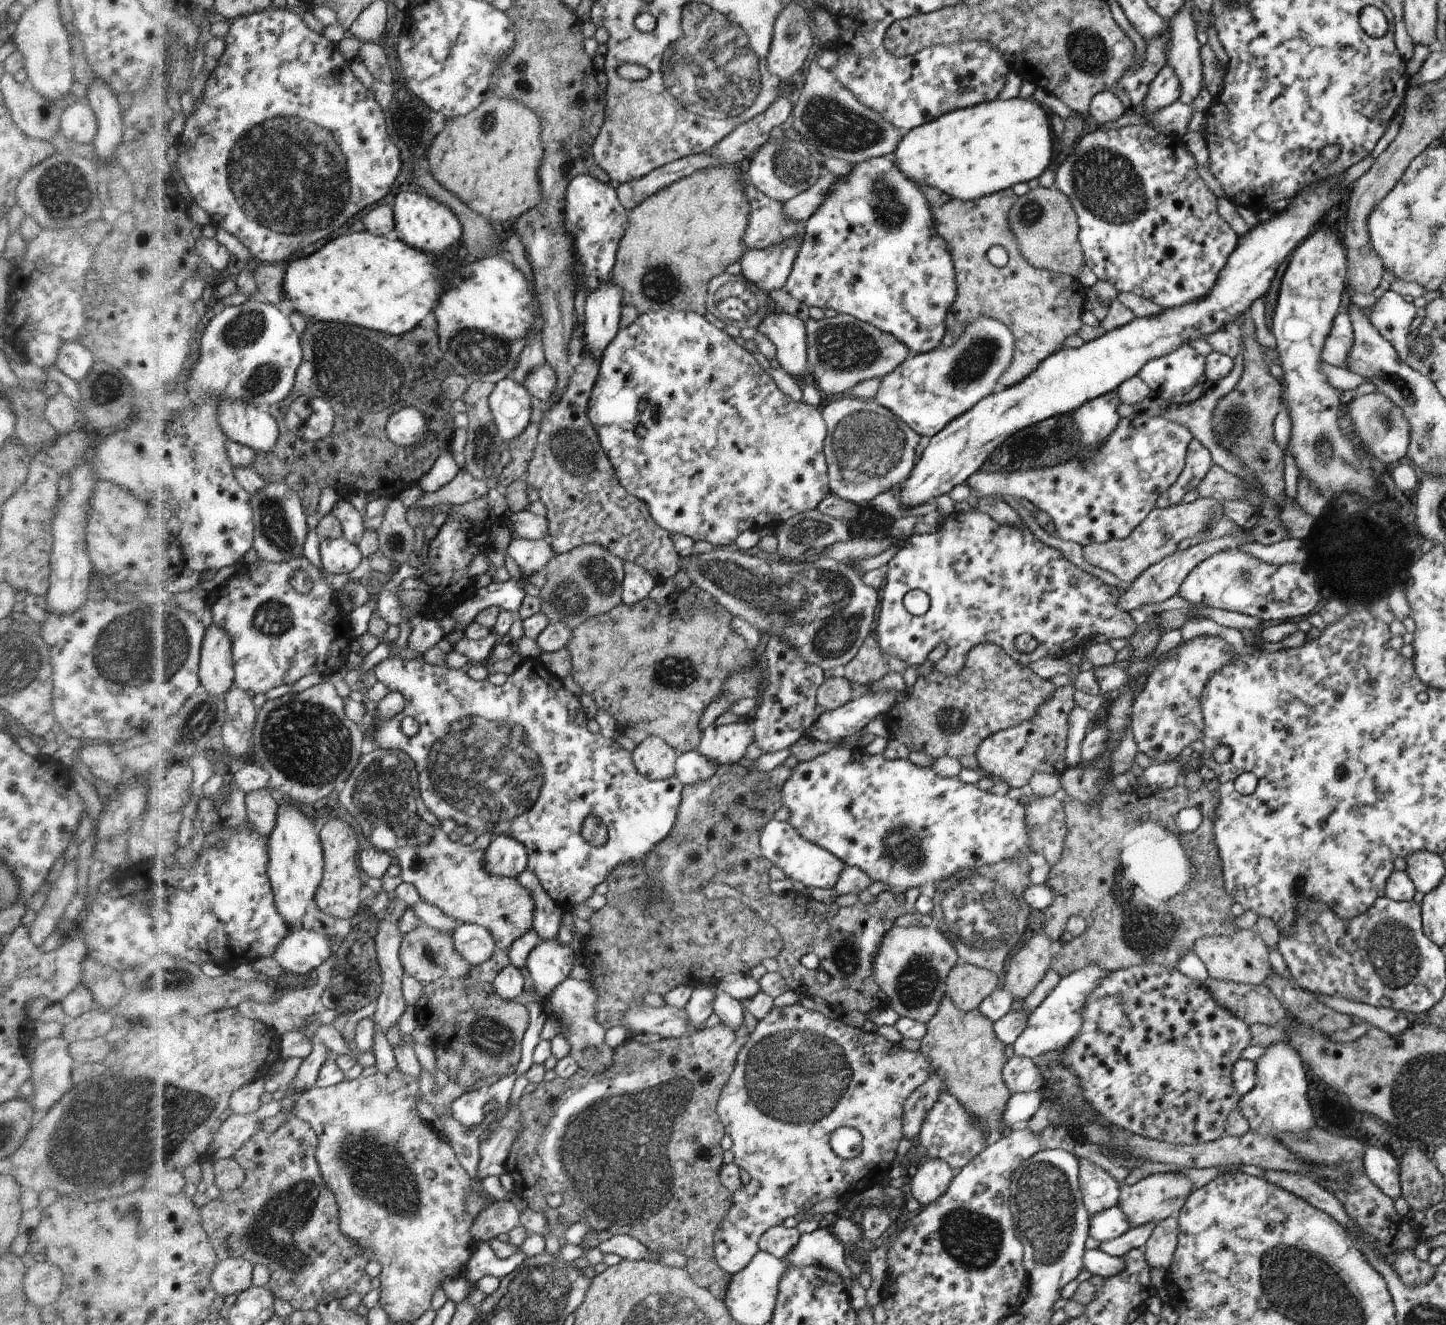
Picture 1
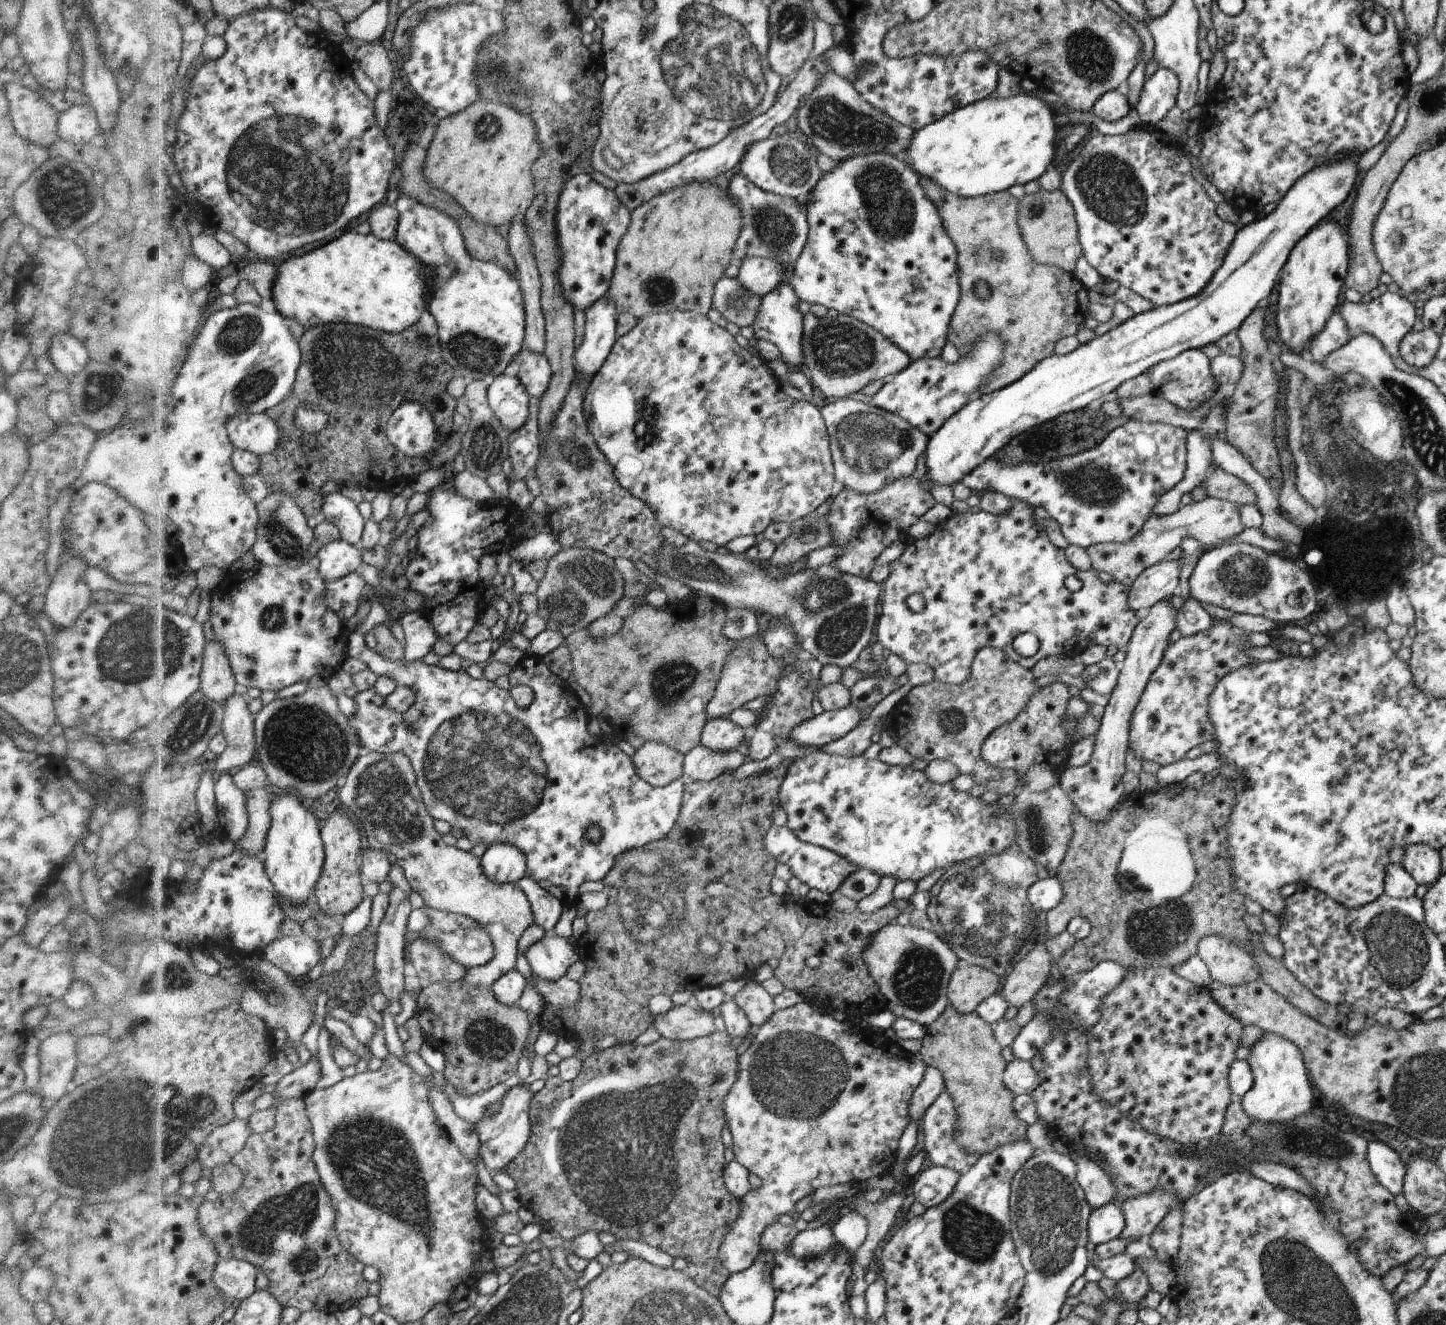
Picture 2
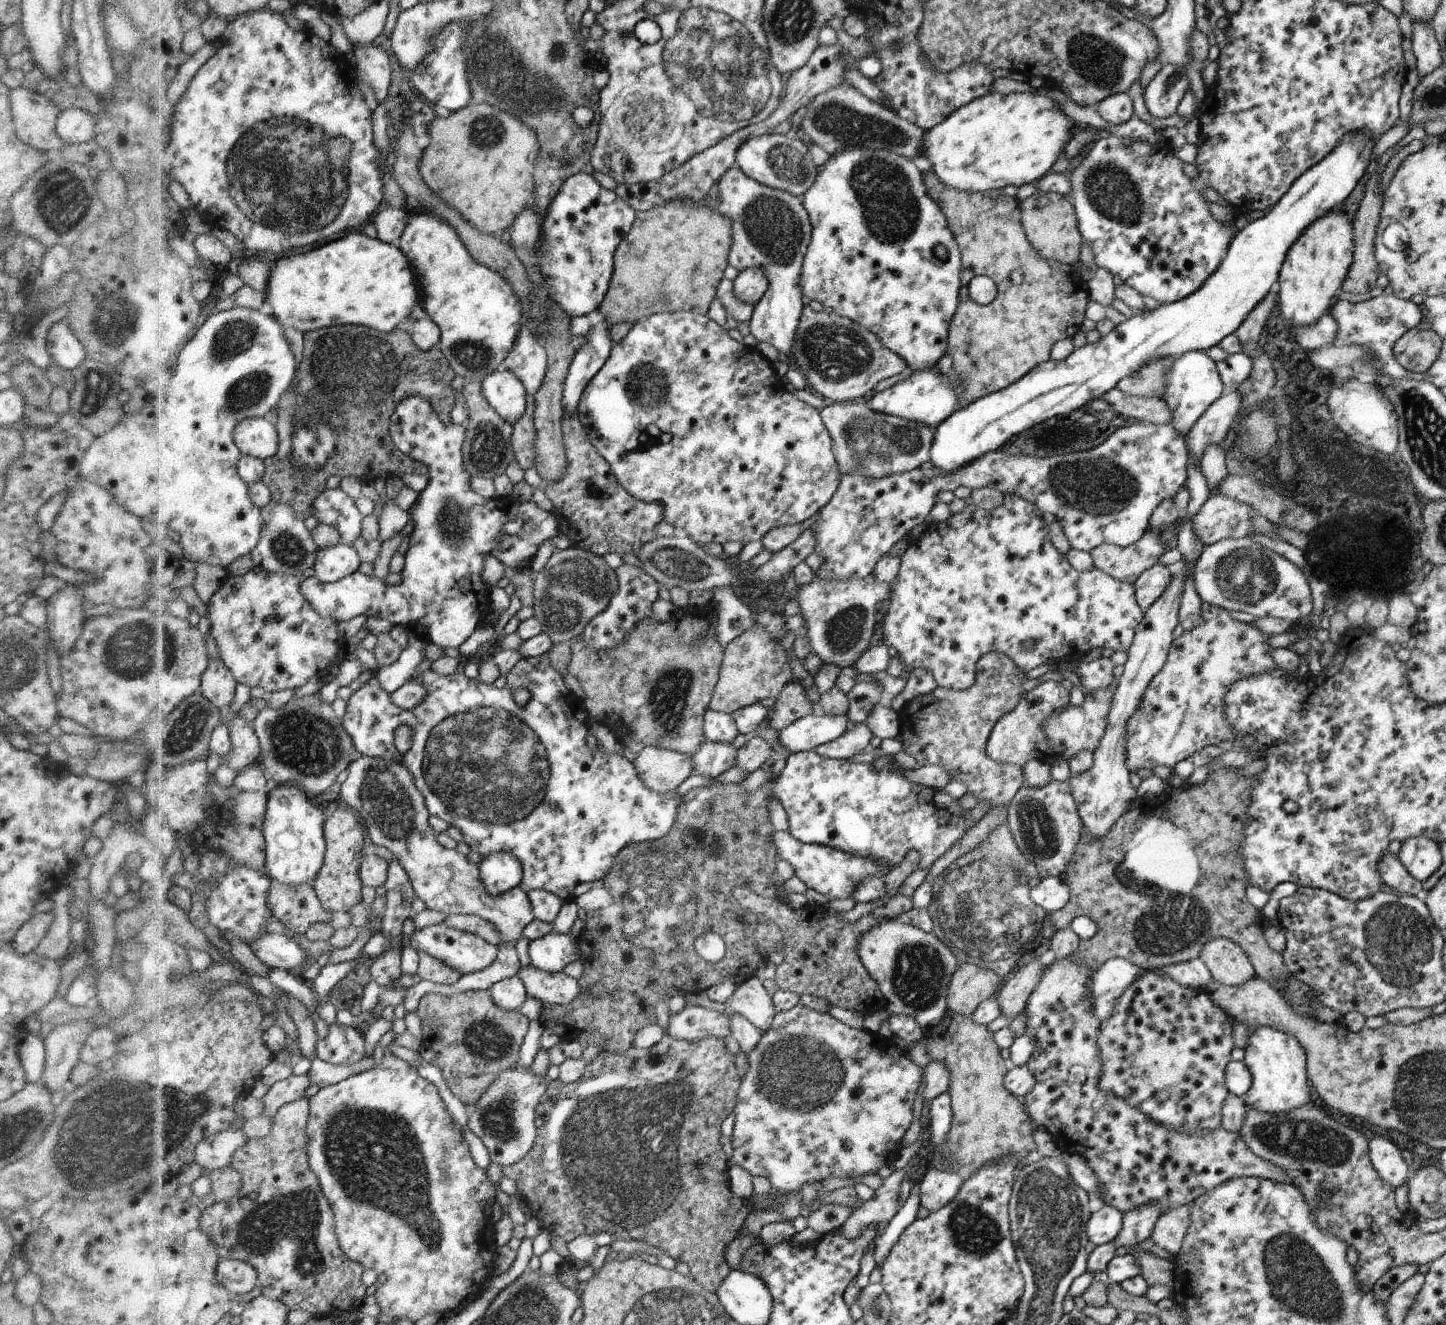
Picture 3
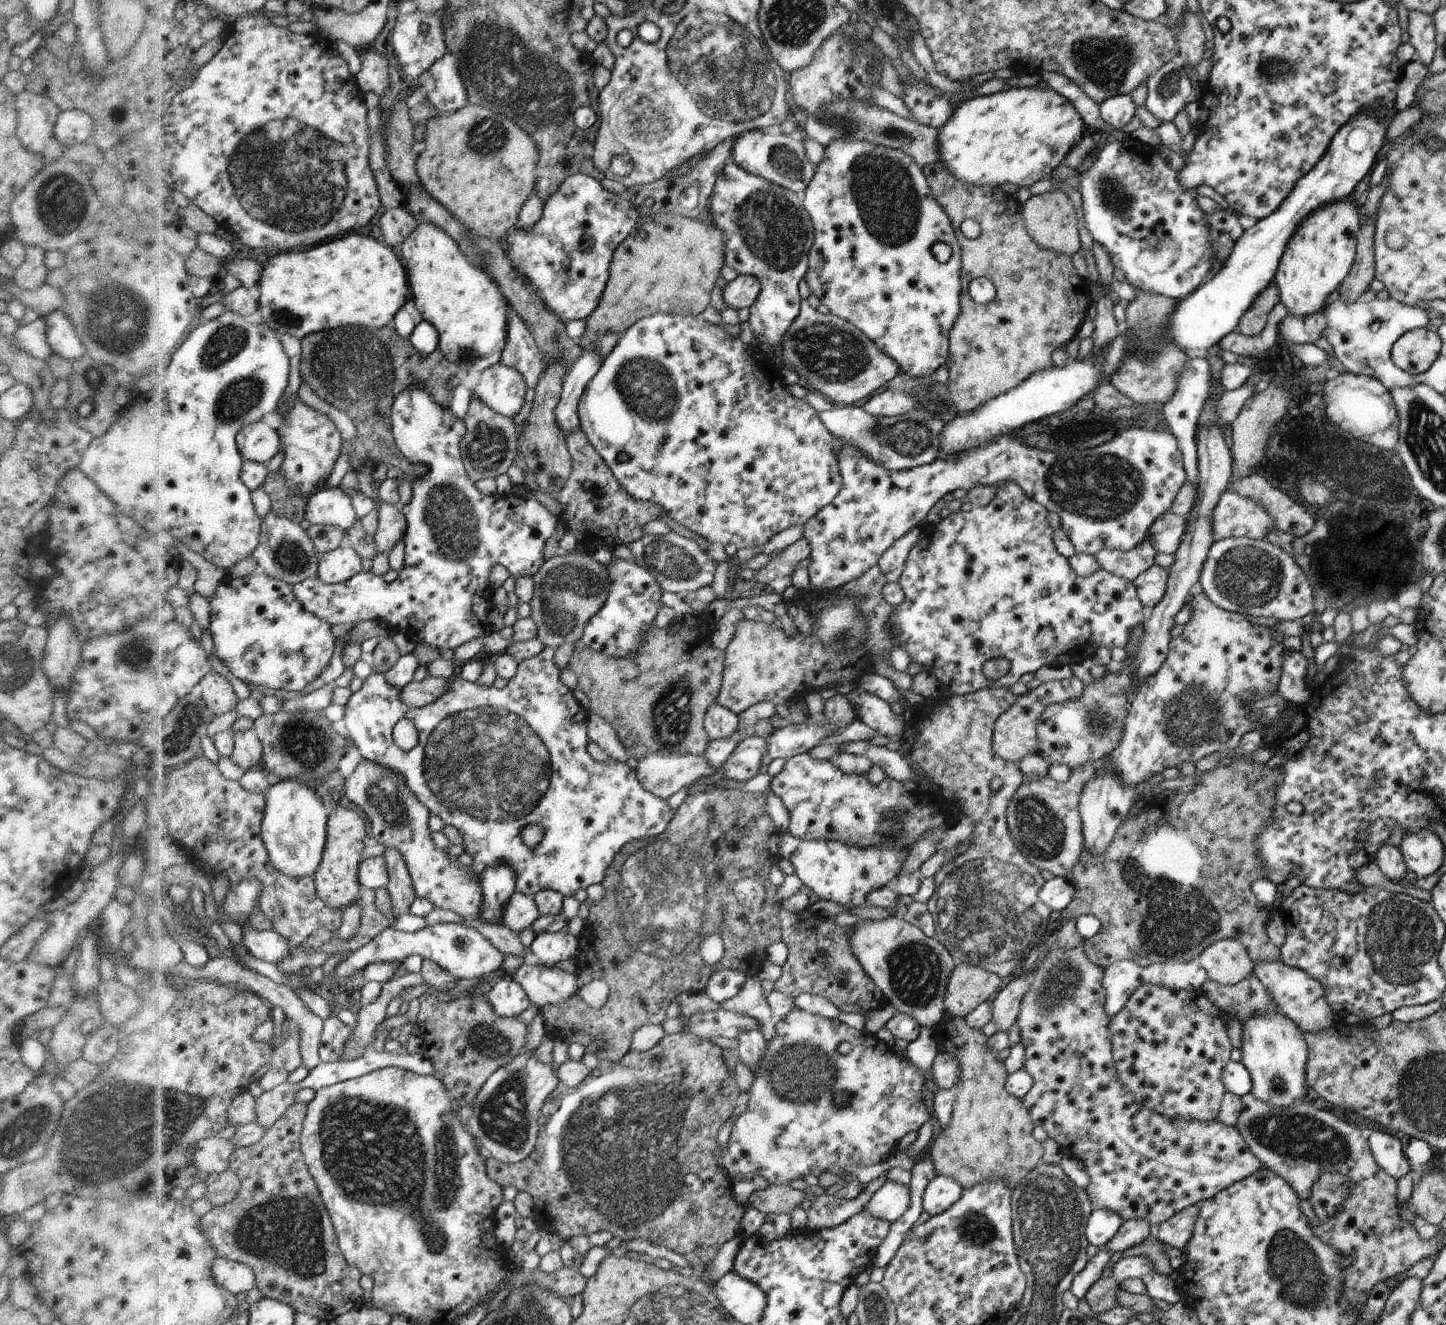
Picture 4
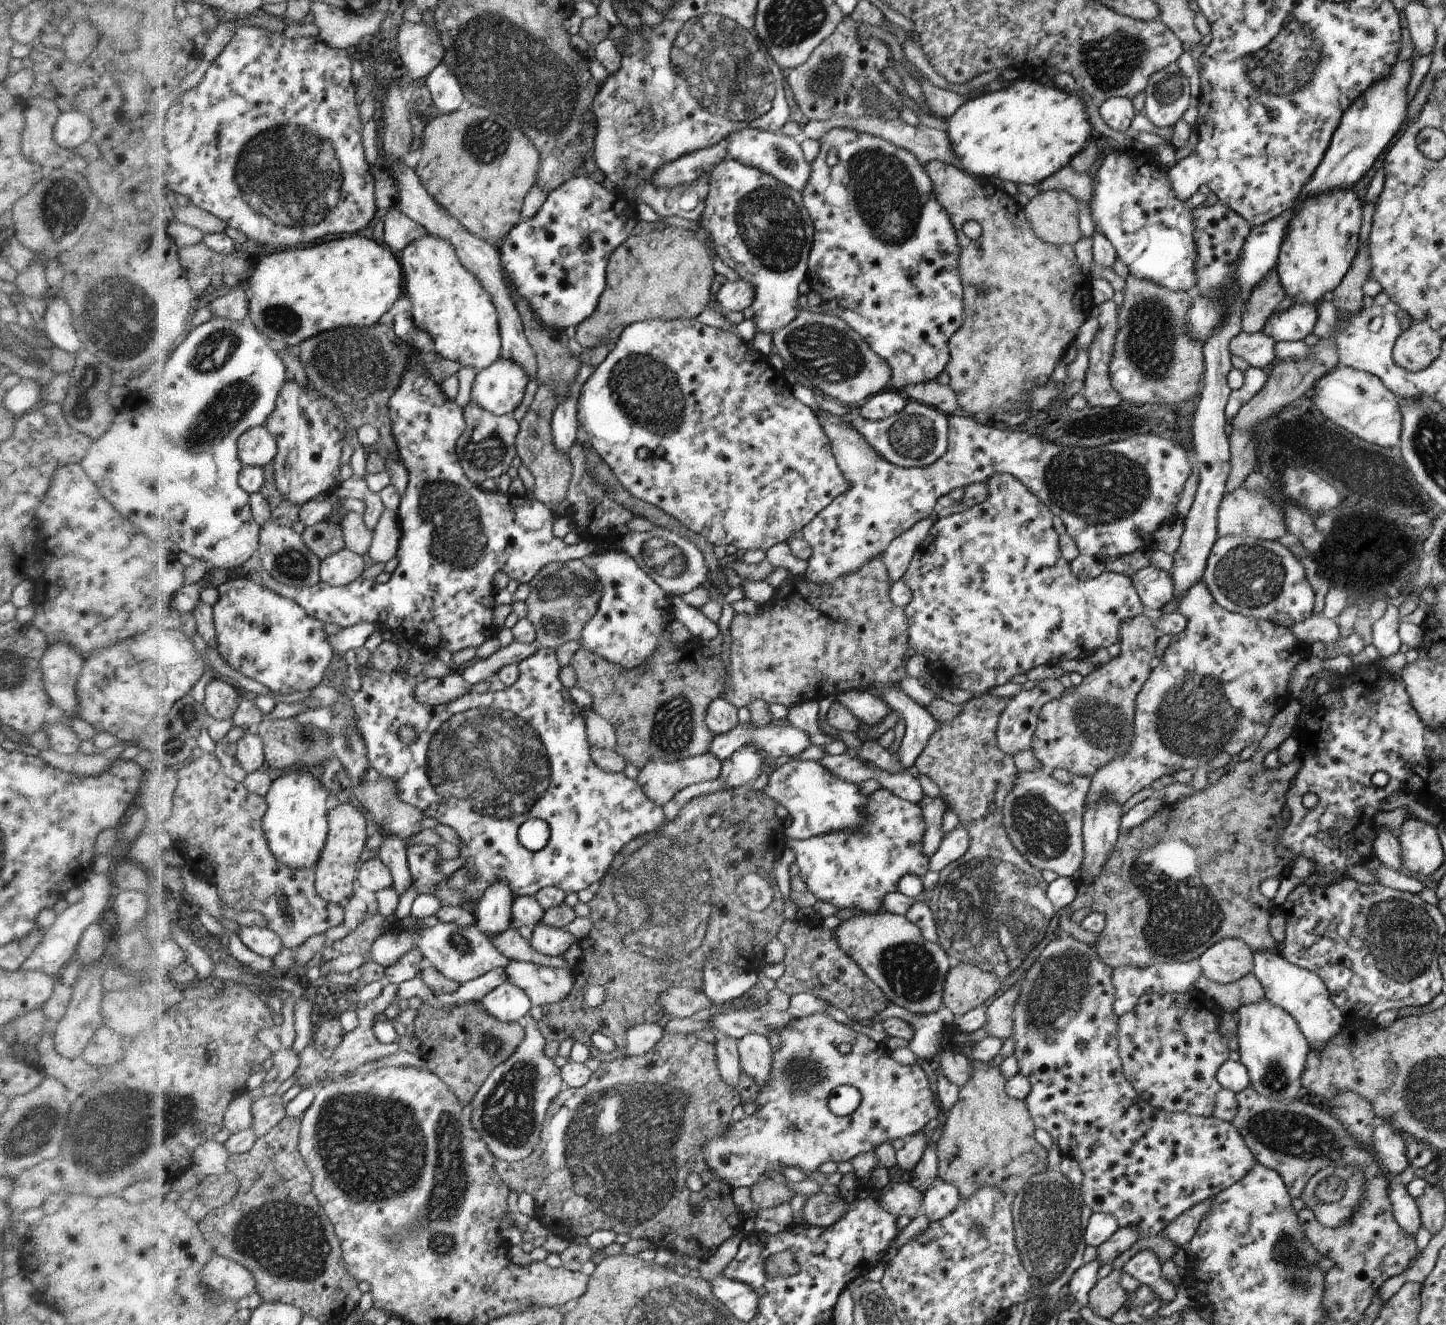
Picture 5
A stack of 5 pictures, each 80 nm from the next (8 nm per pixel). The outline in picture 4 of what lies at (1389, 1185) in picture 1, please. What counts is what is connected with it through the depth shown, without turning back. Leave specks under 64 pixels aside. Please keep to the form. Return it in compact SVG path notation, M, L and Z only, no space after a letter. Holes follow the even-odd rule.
M1379 1129L1369 1131L1366 1136L1378 1166L1392 1178L1398 1180L1410 1171L1410 1164L1404 1156L1400 1139Z

